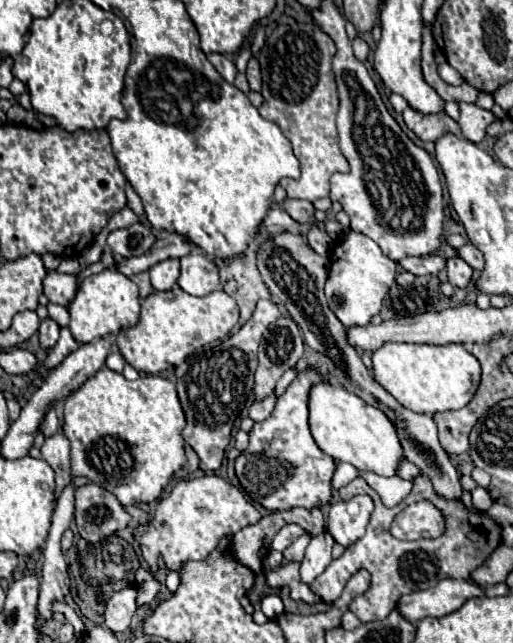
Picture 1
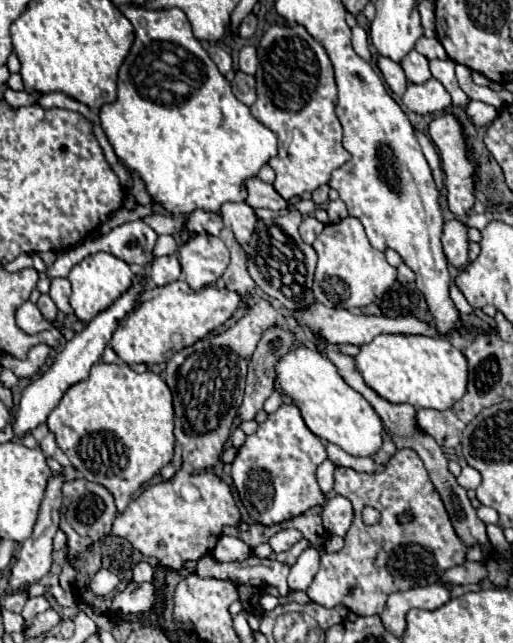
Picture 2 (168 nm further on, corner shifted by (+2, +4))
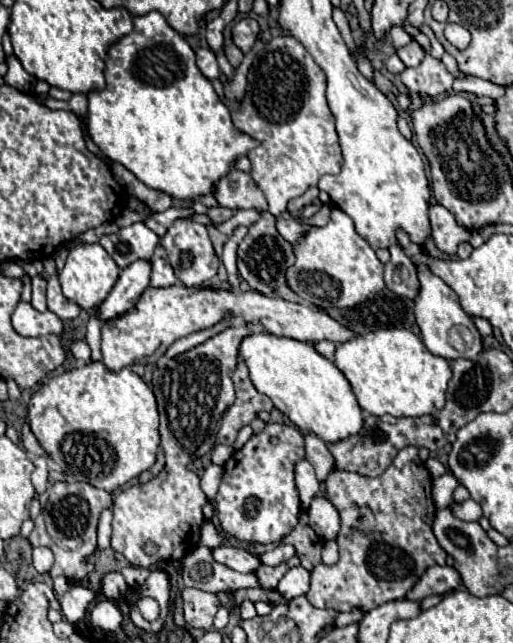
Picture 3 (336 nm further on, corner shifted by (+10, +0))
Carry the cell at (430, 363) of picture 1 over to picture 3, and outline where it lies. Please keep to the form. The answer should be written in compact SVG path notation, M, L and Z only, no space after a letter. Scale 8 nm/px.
M405 328L369 332L339 344L335 350L335 366L351 382L359 406L373 416L425 416L445 406L451 364L431 354L427 346Z

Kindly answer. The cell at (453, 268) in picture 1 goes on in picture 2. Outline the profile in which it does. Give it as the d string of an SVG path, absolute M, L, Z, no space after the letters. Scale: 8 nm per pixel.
M451 220L445 222L443 228L443 252L447 256L447 262L455 268L465 268L469 264L467 260L467 226Z

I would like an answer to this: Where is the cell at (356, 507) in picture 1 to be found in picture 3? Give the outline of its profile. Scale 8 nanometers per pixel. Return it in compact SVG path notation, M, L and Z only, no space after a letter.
M315 496L311 500L311 506L307 508L307 514L309 514L309 524L317 536L321 536L325 540L337 538L339 512L325 496Z

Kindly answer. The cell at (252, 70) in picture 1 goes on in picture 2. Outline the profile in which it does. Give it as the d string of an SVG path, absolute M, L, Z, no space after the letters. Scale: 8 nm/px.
M245 46L239 52L239 70L245 74L255 74L257 70L257 56L255 56L255 48L253 46Z

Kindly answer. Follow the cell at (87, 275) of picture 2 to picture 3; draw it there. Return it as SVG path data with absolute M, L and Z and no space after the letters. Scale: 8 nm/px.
M77 244L69 252L67 262L65 262L63 270L59 272L63 294L69 300L77 302L87 312L105 300L105 296L111 292L117 278L119 278L119 266L111 260L111 256L99 244Z

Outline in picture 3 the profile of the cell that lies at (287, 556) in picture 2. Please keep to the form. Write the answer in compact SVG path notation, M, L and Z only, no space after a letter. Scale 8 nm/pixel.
M293 556L291 560L287 560L285 564L279 564L279 566L261 566L257 572L255 572L255 576L257 576L257 580L259 580L259 586L263 588L263 590L275 590L277 588L277 582L281 580L281 576L289 570L289 568L293 568L293 566L299 566L299 558L297 556Z

